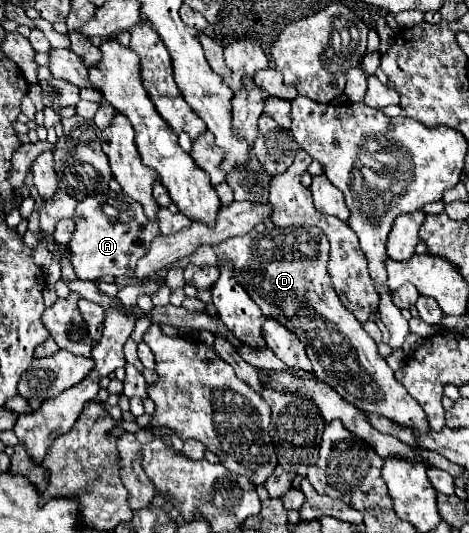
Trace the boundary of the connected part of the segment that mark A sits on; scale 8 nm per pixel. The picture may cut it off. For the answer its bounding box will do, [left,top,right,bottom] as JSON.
[69,193,159,281]

